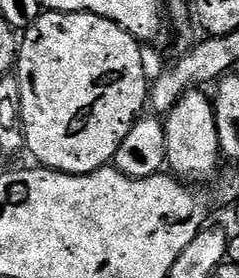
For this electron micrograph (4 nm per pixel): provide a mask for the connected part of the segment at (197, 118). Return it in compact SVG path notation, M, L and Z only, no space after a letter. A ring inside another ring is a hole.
M199 87L190 88L176 105L165 114L163 121L165 147L167 148L166 168L174 176L187 183L207 183L203 181L209 180L211 176L214 178L220 172L221 150L215 107L212 98L208 94L206 97L203 92L204 90Z

